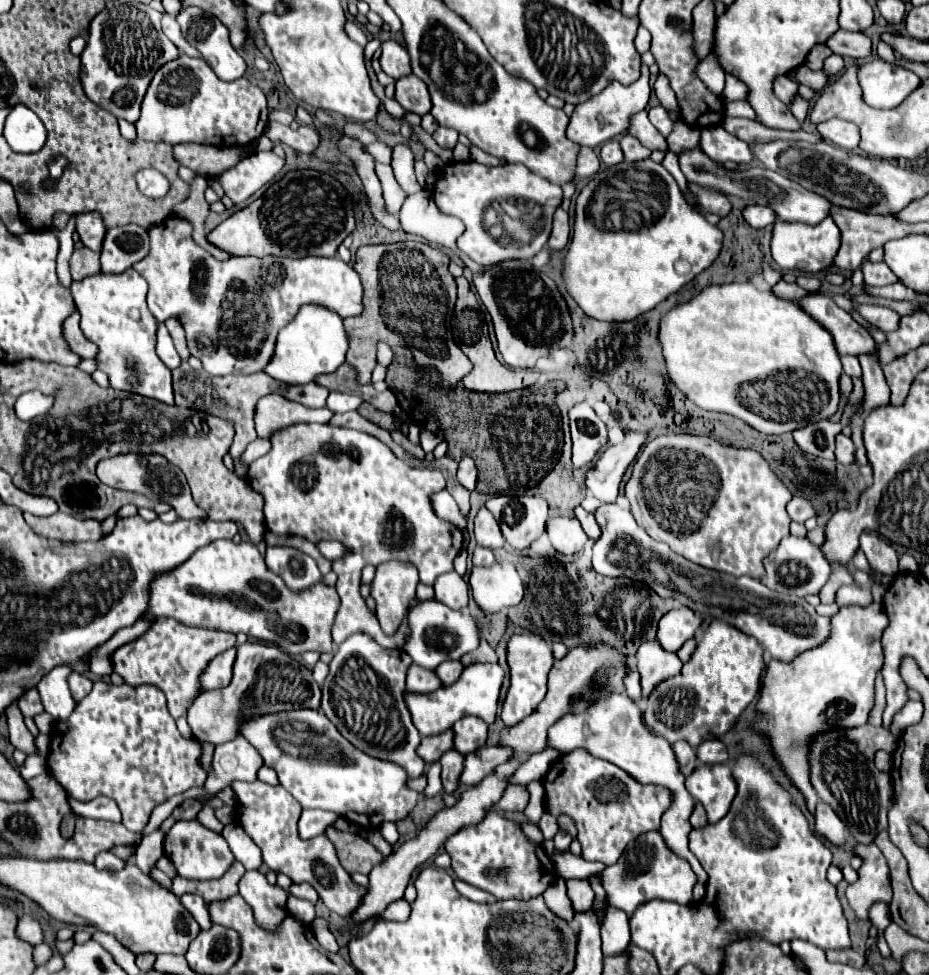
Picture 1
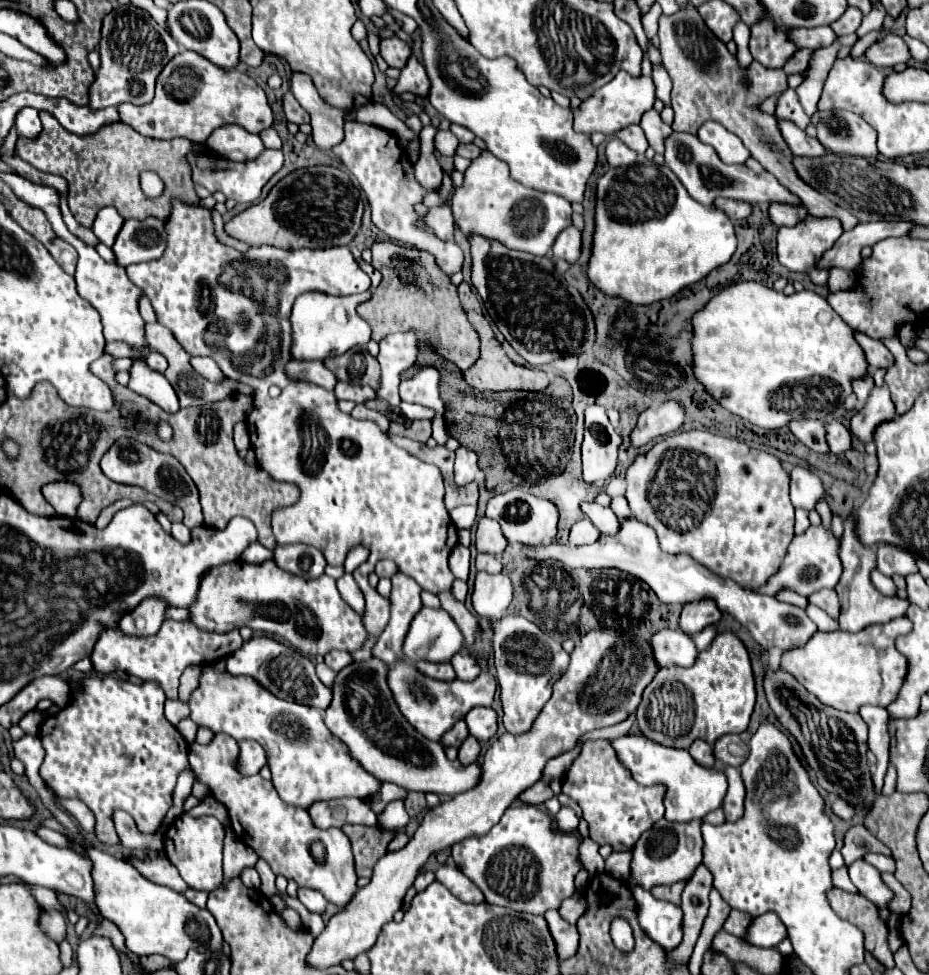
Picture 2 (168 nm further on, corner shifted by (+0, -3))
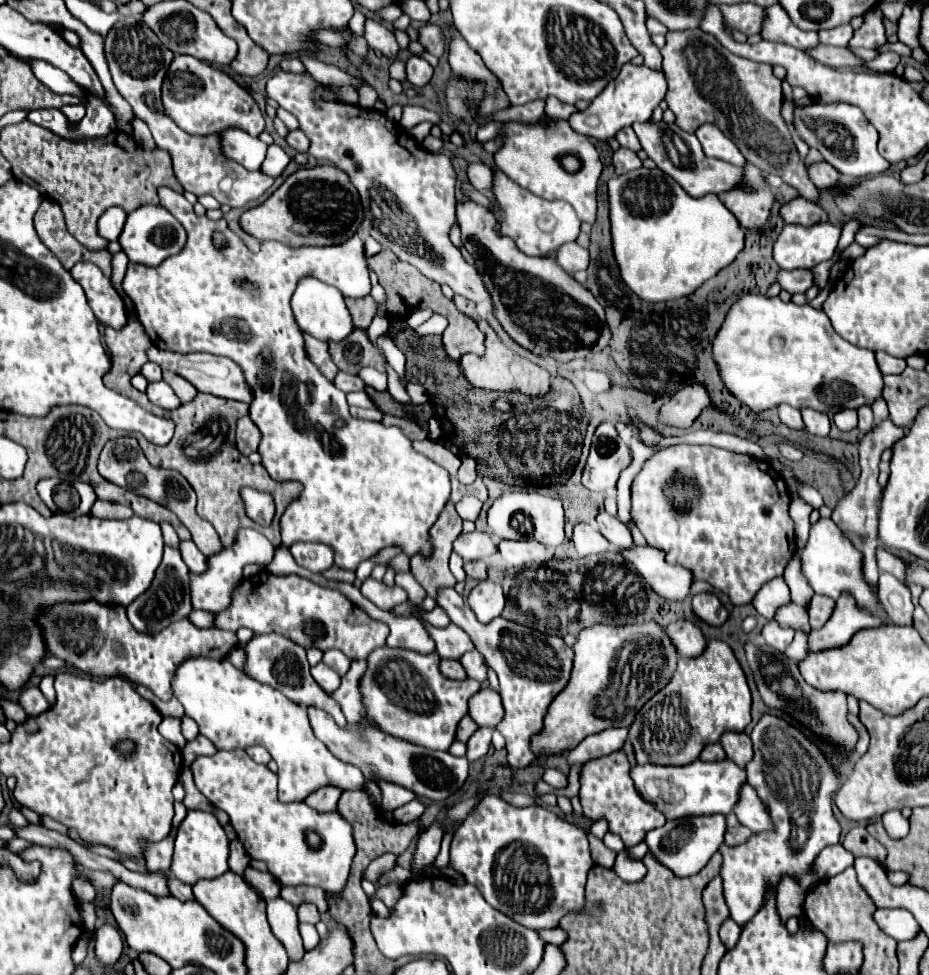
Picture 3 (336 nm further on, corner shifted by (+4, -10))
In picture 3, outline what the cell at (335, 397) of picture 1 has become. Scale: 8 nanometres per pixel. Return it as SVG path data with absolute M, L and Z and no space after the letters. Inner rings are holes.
M338 372L336 378L334 378L334 386L342 392L360 392L364 390L364 382L360 382L358 376L352 376L352 374L344 374L344 372Z

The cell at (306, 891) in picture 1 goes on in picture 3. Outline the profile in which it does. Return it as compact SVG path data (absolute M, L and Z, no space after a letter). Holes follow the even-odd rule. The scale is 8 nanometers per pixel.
M304 902L298 906L298 918L300 922L308 922L308 924L316 924L320 920L320 914L318 914L318 908L310 902Z

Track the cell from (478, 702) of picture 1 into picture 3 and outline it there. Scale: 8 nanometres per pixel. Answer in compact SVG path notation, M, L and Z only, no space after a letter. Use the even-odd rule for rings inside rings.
M376 648L368 656L368 670L360 682L366 714L380 730L412 744L448 750L458 722L468 714L468 700L480 690L472 680L450 680L438 670L438 654L416 654L404 648Z

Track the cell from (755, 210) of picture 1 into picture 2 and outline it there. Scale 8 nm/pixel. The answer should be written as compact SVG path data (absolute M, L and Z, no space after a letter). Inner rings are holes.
M772 203L770 205L770 219L778 227L796 225L796 223L800 223L800 219L806 219L806 217L808 217L808 211L804 205L800 205L800 207L792 207L788 203Z

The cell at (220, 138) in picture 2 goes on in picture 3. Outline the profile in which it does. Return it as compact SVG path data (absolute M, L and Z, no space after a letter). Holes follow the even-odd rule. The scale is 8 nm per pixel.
M226 128L220 132L220 150L228 160L240 162L248 170L260 170L266 158L266 144L238 128Z

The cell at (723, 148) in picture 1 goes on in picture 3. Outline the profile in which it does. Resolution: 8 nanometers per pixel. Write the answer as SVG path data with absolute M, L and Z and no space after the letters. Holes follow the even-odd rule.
M716 124L700 126L696 130L696 136L698 136L706 156L730 162L734 166L744 166L746 164L746 158L742 156L742 152L736 148L736 144Z

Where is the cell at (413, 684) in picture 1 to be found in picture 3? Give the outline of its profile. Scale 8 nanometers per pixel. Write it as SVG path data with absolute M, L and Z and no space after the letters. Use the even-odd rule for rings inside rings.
M442 660L442 662L440 662L440 672L442 672L446 678L452 678L452 680L464 680L464 678L466 678L460 662L456 662L456 660Z

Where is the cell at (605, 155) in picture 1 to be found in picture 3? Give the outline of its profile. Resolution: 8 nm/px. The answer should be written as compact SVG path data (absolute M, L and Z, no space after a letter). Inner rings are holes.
M618 148L612 156L612 166L616 170L616 174L624 174L628 170L634 170L634 168L642 168L642 160L628 148Z

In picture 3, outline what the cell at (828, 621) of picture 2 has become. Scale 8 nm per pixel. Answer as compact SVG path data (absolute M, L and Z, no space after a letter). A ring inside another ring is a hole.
M796 630L794 642L784 650L784 656L792 660L802 660L808 656L808 634L804 630Z

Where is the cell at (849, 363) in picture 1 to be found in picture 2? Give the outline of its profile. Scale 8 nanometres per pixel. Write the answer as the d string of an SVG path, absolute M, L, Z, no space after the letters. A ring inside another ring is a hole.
M868 375L868 377L864 377L864 379L856 379L856 381L852 383L852 387L854 387L854 393L856 393L860 405L864 405L866 399L868 399L868 395L870 395L870 391L872 391L872 387L874 387L874 381L872 381L872 377Z

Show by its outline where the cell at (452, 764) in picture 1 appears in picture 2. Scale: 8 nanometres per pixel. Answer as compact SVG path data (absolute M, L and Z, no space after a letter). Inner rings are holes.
M470 735L470 737L462 743L460 753L458 753L458 759L460 759L464 765L470 765L470 763L474 763L474 761L478 759L480 749L482 749L480 741L478 741L478 739L472 739L472 735Z

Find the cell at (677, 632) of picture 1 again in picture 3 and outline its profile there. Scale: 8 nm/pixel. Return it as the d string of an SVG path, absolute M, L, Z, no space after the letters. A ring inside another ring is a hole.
M696 594L692 598L692 610L708 626L720 626L728 618L726 608L712 594Z

